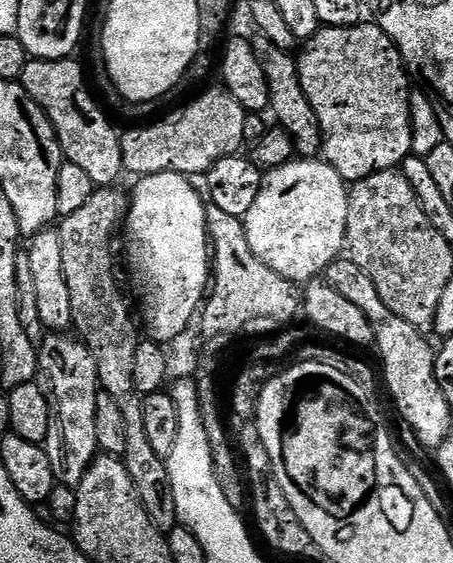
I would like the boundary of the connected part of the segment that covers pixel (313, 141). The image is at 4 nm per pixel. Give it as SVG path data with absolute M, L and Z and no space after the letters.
M255 35L252 40L254 53L260 62L260 70L264 70L264 78L268 78L268 94L270 95L269 111L274 112L277 123L294 139L294 151L299 157L314 158L322 150L322 131L316 118L316 110L312 110L312 102L308 102L308 94L304 94L304 86L300 86L298 61L293 55L280 46L268 42L268 38Z

